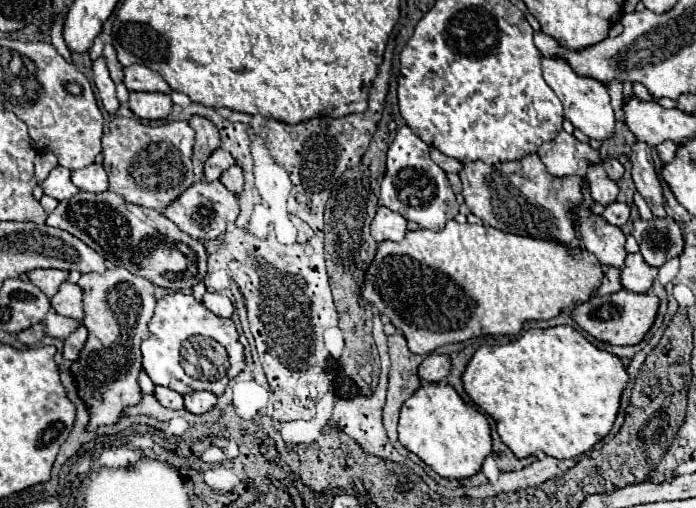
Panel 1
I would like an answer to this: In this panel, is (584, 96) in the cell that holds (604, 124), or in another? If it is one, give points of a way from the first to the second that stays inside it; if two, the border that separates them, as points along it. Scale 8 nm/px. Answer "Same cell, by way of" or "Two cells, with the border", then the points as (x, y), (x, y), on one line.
Same cell, by way of (595, 110)

